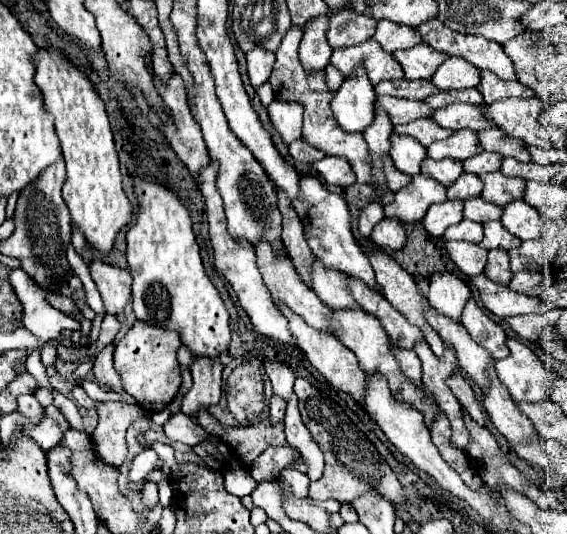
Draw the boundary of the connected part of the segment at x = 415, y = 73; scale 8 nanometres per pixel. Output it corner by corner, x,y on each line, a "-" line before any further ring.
418,43
416,47
394,51
392,57
402,65
406,79
430,79
432,73
438,69
440,63
444,63
448,55
432,49
430,45

